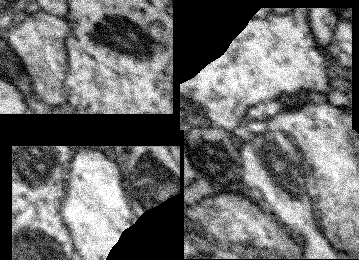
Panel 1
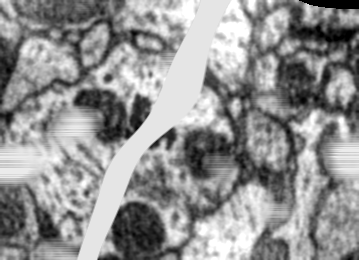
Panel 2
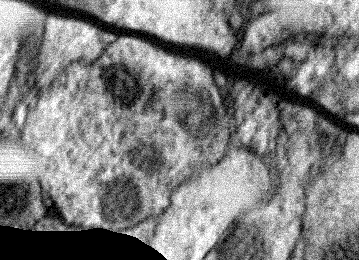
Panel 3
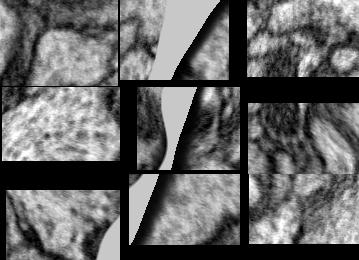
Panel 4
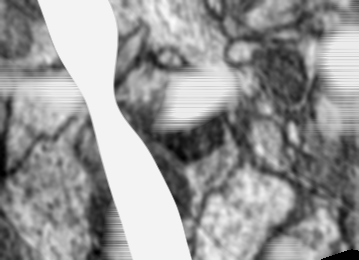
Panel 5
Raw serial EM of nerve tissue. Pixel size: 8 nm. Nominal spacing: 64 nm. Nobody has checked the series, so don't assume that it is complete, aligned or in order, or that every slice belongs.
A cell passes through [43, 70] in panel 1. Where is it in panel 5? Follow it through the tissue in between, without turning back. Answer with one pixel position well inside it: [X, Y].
[40, 106]

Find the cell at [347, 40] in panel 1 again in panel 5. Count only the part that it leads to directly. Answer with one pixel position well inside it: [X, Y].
[249, 84]

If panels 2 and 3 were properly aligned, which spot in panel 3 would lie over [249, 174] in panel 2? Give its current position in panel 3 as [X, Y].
[236, 151]

